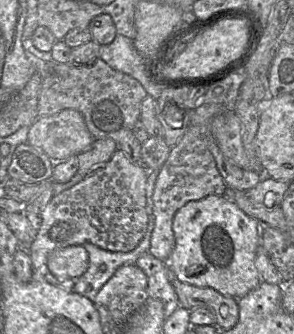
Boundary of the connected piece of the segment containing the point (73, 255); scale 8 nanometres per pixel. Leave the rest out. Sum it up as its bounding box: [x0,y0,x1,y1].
[48,245,89,280]

